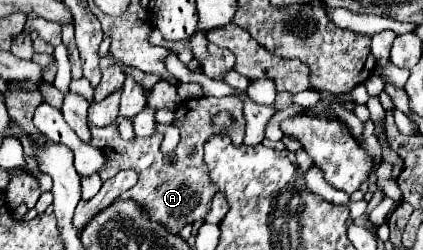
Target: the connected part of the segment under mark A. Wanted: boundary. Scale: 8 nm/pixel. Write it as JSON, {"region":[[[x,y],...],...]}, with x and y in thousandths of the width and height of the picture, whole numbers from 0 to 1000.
{"region":[[[551,384],[532,392],[466,392],[466,400],[442,400],[423,416],[414,448],[437,440],[437,464],[428,480],[428,568],[409,608],[400,608],[390,632],[381,632],[381,544],[352,544],[352,552],[324,552],[319,568],[300,568],[281,544],[277,520],[277,480],[272,496],[253,504],[220,504],[206,496],[215,520],[215,584],[234,592],[248,624],[248,656],[234,680],[239,720],[248,728],[253,712],[267,712],[281,680],[314,672],[329,696],[329,728],[291,768],[281,792],[300,800],[324,800],[357,872],[357,888],[385,904],[400,936],[418,936],[433,904],[456,896],[456,888],[480,888],[494,832],[499,832],[499,792],[513,776],[513,744],[499,728],[494,688],[480,648],[480,576],[485,560],[508,536],[504,528],[504,464],[508,440],[574,440],[574,408]]]}

